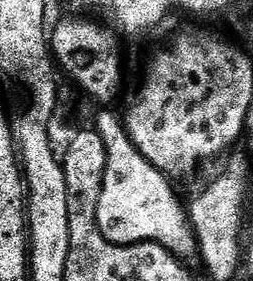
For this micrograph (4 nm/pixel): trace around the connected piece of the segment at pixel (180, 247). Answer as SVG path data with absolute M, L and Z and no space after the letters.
M118 119L110 124L98 124L97 131L105 150L104 175L96 204L96 224L101 238L112 246L154 242L181 261L196 261L200 253L197 234L188 223L188 213L173 192L170 179L134 148Z

